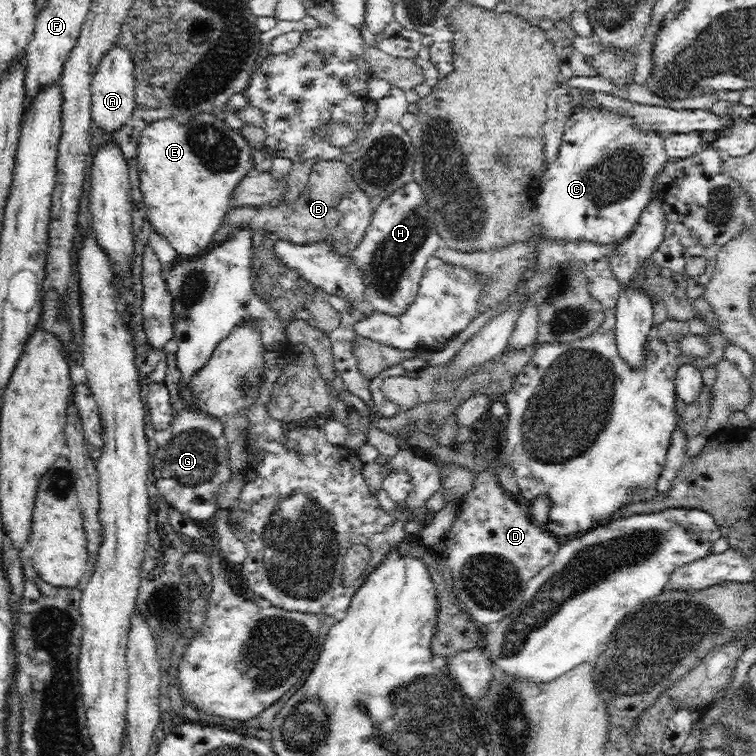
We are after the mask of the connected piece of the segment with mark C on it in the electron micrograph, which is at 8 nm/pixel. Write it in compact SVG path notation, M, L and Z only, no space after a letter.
M588 99L573 112L554 162L548 164L539 180L533 216L535 225L544 228L550 243L590 241L610 245L632 233L640 215L652 198L652 188L660 170L670 160L665 150L665 136L656 131L636 129L630 117L602 107L594 107Z

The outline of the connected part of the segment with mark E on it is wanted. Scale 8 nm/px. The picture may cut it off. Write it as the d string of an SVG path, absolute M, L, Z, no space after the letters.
M210 111L195 114L182 124L174 118L156 120L152 126L144 128L138 144L139 187L154 232L164 236L183 259L206 254L213 247L214 236L222 226L226 213L232 208L232 191L244 176L254 173L253 145L244 139L240 130L227 125L223 116L218 118Z

